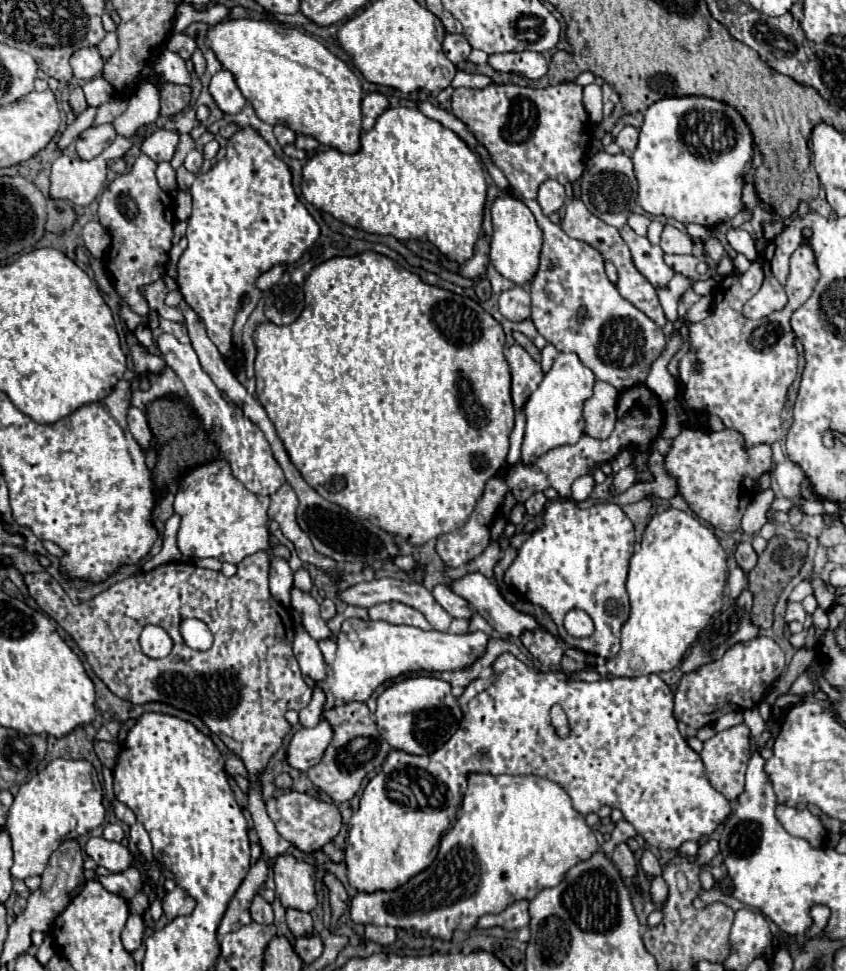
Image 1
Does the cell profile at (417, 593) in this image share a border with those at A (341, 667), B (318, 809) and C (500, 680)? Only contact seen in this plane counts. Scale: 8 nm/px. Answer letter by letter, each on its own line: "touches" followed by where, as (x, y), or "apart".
A: touches (439, 631)
B: apart
C: apart

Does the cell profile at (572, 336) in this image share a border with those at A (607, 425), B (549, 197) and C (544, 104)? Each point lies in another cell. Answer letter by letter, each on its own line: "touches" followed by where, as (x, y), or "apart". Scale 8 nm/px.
A: touches (609, 383)
B: touches (541, 208)
C: touches (490, 157)

